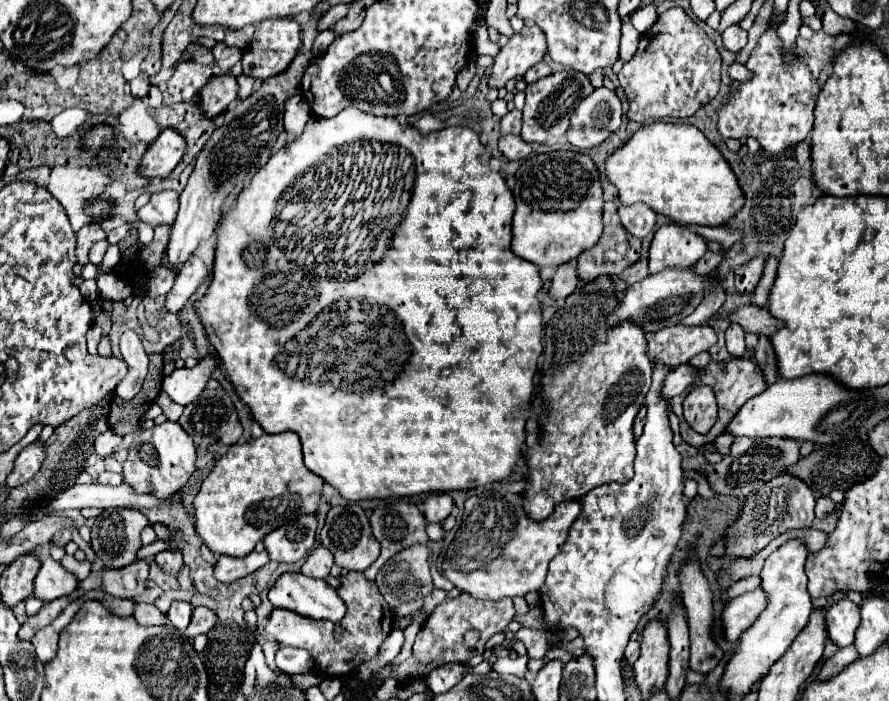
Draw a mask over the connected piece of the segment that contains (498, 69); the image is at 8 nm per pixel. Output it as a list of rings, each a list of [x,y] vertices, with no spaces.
[[[524,27],[520,33],[514,33],[510,37],[510,41],[496,55],[494,67],[492,67],[492,75],[490,75],[490,87],[496,87],[496,89],[504,87],[508,79],[524,75],[530,67],[534,67],[538,61],[542,61],[544,55],[546,55],[544,31],[540,31],[540,27]]]

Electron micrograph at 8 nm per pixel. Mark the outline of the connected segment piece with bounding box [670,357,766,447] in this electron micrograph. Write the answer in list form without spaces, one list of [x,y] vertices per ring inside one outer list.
[[[738,357],[738,359],[730,359],[730,361],[722,361],[722,363],[716,363],[716,361],[710,361],[702,373],[698,375],[698,381],[696,383],[706,383],[708,387],[712,387],[712,391],[716,393],[716,401],[718,401],[718,421],[714,423],[714,427],[706,433],[706,435],[700,435],[696,431],[690,429],[690,425],[684,421],[684,415],[682,415],[682,401],[684,401],[684,395],[678,395],[678,397],[672,397],[672,409],[674,413],[678,415],[680,419],[680,433],[682,433],[682,439],[688,443],[688,445],[704,445],[708,441],[714,441],[720,433],[726,431],[728,423],[732,421],[732,417],[736,415],[736,411],[740,411],[740,407],[754,395],[760,395],[764,389],[766,389],[766,379],[764,379],[764,373],[760,369],[758,363],[754,363],[752,359],[748,357]]]

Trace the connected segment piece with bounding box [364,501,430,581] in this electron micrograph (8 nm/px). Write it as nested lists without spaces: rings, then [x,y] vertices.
[[[388,501],[386,507],[376,509],[370,517],[372,533],[382,545],[382,553],[372,563],[364,575],[374,581],[378,569],[392,557],[396,551],[402,551],[404,547],[412,547],[416,543],[428,545],[430,539],[426,535],[426,519],[418,511],[414,503],[404,503],[404,501]]]

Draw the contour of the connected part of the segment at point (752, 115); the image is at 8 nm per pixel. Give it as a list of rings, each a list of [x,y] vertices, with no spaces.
[[[766,31],[746,67],[754,73],[752,81],[740,83],[740,87],[730,95],[728,103],[718,111],[718,131],[724,139],[730,137],[756,137],[762,145],[762,151],[770,157],[784,153],[788,147],[794,147],[798,141],[804,141],[814,123],[814,105],[820,87],[812,79],[812,73],[798,59],[792,65],[784,65],[780,53],[780,39],[776,31]]]

